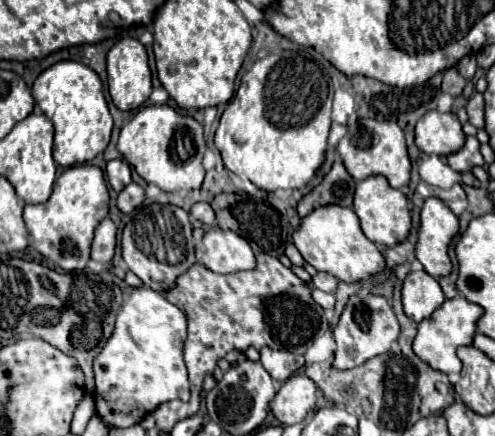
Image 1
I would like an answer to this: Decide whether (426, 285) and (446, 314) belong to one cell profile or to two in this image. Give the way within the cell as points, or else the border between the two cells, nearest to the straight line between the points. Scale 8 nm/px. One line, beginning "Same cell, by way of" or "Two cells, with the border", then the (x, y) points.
Two cells, with the border (418, 324), (423, 319), (430, 317), (433, 311), (440, 307), (446, 298)

